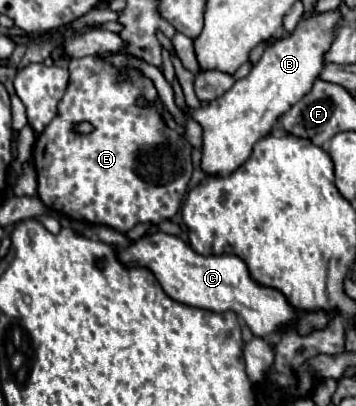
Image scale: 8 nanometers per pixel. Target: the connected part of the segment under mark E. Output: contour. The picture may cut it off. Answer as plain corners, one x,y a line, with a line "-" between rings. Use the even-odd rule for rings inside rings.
98,56
72,58
68,62
70,84
60,102
60,114
48,124
44,134
36,138
32,158
38,174
38,196
46,208
56,210
76,222
104,224
118,232
126,232
138,222
162,222
172,218
188,190
192,176
192,146
180,134
166,128
160,120
162,102
158,100
154,84
136,68
114,68
102,62
-
146,96
154,104
150,108
136,106
136,100
-
88,120
94,124
94,132
78,136
72,132
72,124

